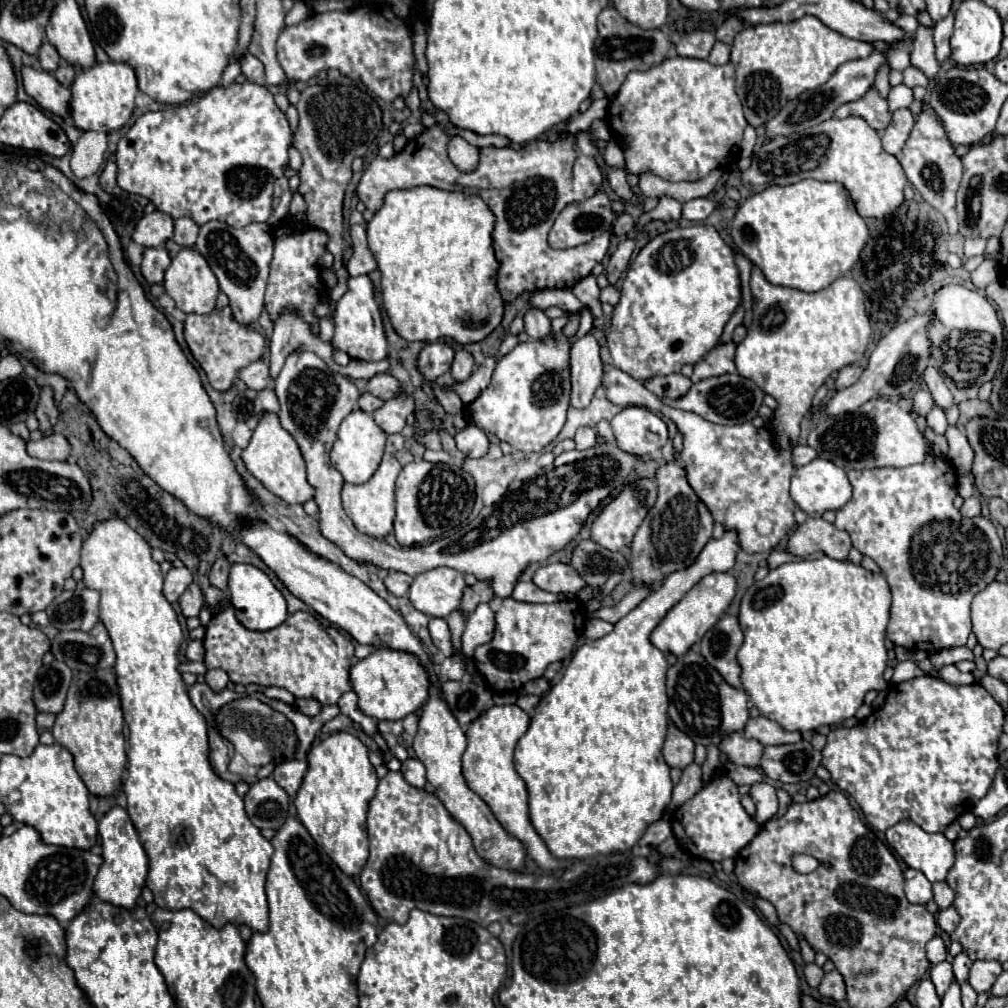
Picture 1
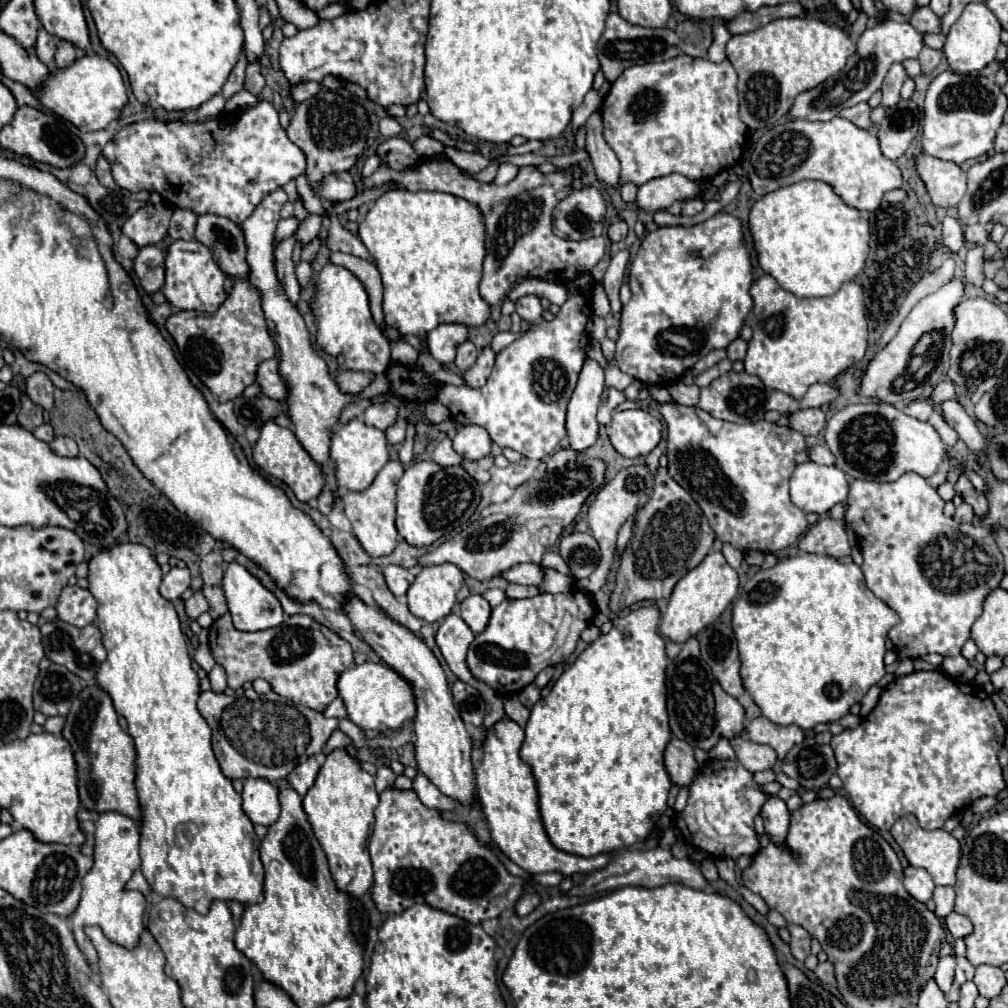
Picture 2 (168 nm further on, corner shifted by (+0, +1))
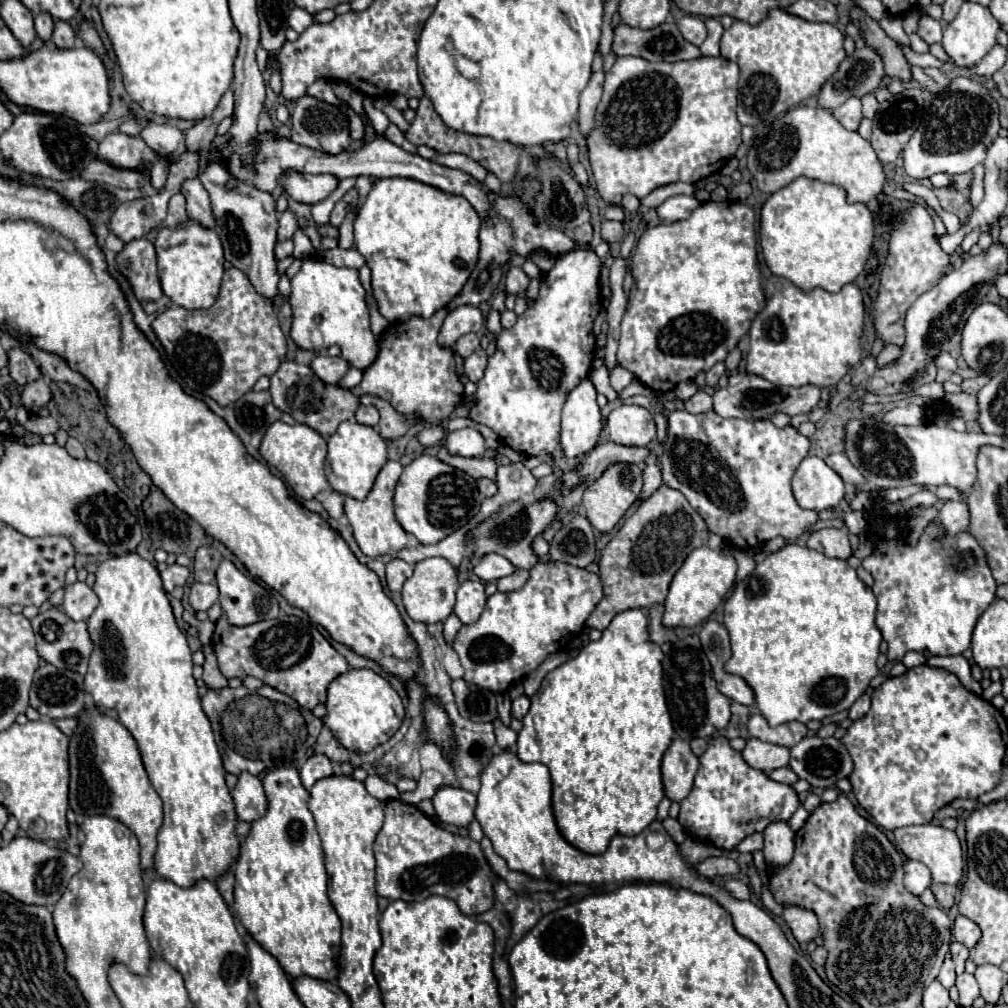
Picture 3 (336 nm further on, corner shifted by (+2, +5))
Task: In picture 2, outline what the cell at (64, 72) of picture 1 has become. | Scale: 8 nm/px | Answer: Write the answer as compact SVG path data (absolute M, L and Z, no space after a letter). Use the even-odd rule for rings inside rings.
M59 42L55 54L55 68L67 68L77 60L77 50L69 42Z

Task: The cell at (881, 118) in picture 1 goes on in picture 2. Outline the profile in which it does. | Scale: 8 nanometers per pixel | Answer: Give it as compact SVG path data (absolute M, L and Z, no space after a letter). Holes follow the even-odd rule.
M867 102L857 104L855 108L845 108L839 112L839 116L851 120L855 126L863 128L863 130L871 130L873 122L871 122L871 106Z

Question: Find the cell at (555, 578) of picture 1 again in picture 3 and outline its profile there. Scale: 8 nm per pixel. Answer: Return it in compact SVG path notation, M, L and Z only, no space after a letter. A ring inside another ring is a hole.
M485 554L485 556L481 556L479 560L477 560L477 564L473 566L473 572L483 580L483 582L497 582L499 578L503 578L503 576L509 576L509 574L513 574L515 572L515 566L507 560L507 558L503 558L503 556L499 556L499 554Z

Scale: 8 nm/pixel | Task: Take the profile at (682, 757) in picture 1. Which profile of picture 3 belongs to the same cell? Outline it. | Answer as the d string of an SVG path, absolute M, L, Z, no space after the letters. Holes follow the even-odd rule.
M673 740L661 764L665 796L671 802L681 802L691 792L697 768L699 760L691 752L689 744L683 740Z

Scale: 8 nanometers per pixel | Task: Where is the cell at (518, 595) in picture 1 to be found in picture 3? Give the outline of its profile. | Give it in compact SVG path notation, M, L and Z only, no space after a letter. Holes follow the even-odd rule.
M515 570L511 576L505 576L505 578L499 578L497 580L497 588L501 592L513 592L513 590L519 590L529 578L529 572L527 570Z

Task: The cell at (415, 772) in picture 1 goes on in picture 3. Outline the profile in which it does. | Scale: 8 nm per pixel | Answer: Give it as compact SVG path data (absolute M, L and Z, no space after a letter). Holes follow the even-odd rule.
M443 786L433 798L433 806L443 824L469 828L469 824L475 820L477 796L461 788Z

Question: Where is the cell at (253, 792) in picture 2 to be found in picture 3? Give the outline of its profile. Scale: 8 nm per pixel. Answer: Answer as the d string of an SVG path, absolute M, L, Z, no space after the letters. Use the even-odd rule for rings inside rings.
M241 772L233 788L233 802L235 802L237 820L253 822L261 818L267 808L267 798L261 780L249 772Z

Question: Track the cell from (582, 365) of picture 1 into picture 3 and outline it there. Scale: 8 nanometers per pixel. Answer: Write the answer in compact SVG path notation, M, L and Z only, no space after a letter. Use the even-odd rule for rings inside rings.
M585 378L569 392L561 418L561 448L567 458L577 458L597 446L601 432L601 412L595 400L595 388Z

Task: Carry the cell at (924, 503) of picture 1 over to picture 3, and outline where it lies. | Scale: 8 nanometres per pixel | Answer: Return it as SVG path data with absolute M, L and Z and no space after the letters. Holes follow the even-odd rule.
M885 522L883 528L881 528L879 532L875 532L875 540L877 540L877 542L875 542L873 554L863 560L863 568L865 568L867 572L871 572L871 576L873 576L873 580L875 580L873 586L871 586L875 598L877 598L877 620L875 620L875 622L877 622L877 628L881 630L883 640L889 644L887 658L889 658L891 662L901 660L901 658L905 656L905 652L909 652L909 650L915 650L915 652L929 650L933 656L955 656L955 654L963 654L963 652L969 648L969 644L971 644L971 634L973 634L973 628L975 628L975 624L977 624L977 618L979 618L981 612L985 612L985 608L995 600L997 582L995 582L995 578L991 576L991 570L989 570L989 566L987 566L987 562L985 562L985 552L983 552L983 548L979 546L979 542L977 542L969 532L957 534L957 536L953 536L953 538L943 538L943 540L939 540L937 536L941 536L941 534L943 534L943 532L941 532L939 524L937 524L937 522L929 522L929 526L925 528L925 532L921 534L917 546L909 546L909 544L901 538L899 528L897 528L895 524L887 524L887 522Z

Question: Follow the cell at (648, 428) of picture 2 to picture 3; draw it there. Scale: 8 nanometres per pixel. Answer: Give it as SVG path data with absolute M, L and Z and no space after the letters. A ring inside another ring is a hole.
M617 406L609 418L611 440L623 446L647 446L655 438L655 420L643 406Z

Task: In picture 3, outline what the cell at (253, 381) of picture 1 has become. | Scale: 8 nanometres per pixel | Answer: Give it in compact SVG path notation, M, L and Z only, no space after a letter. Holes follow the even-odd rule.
M289 360L281 362L279 370L271 376L269 392L273 396L273 404L281 412L291 414L297 422L307 424L309 428L317 430L321 436L335 434L337 426L345 420L351 420L351 416L355 416L355 410L359 408L359 398L353 396L349 390L335 388L325 382L321 382L321 386L319 386L319 380L317 380L317 376L313 376L309 366L301 366L297 362L289 362Z

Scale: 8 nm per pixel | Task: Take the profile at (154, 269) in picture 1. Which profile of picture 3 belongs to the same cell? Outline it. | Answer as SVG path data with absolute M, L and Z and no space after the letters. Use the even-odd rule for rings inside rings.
M147 238L127 242L115 262L139 302L157 302L163 296L157 276L155 248Z

